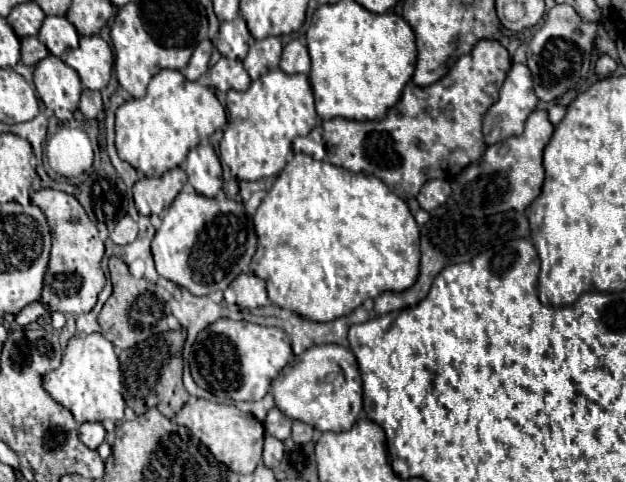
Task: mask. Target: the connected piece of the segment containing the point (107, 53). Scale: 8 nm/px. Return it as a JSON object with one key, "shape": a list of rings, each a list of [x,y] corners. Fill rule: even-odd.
{"shape":[[[81,36],[77,50],[67,50],[63,62],[77,70],[89,90],[103,90],[111,78],[113,50],[101,36]]]}

